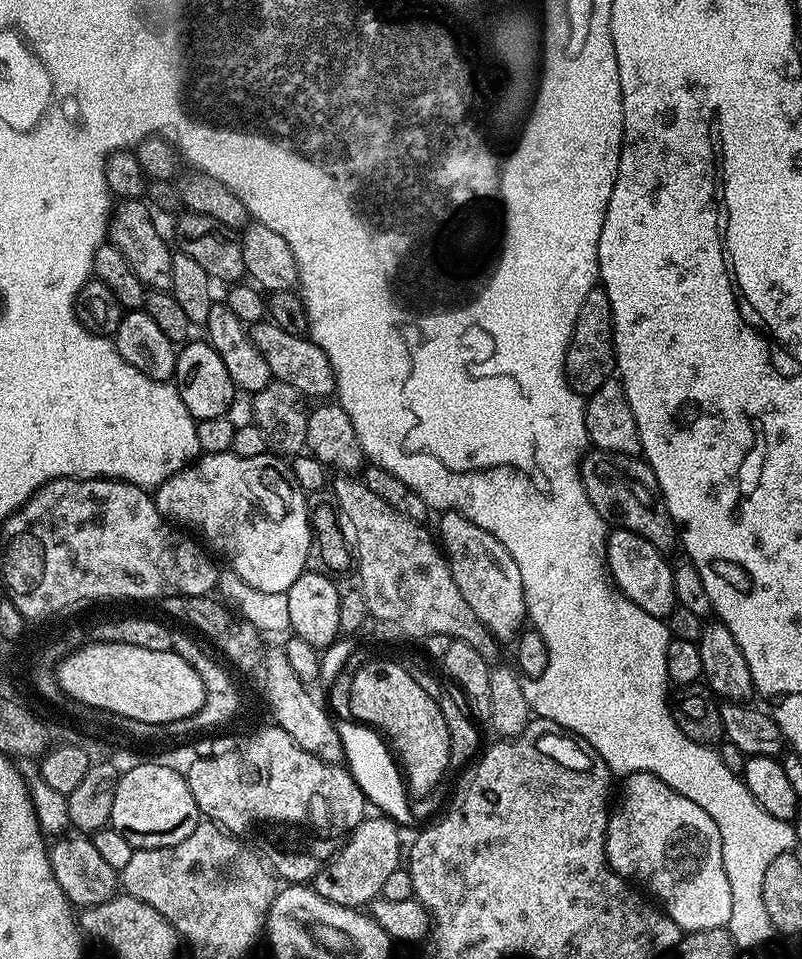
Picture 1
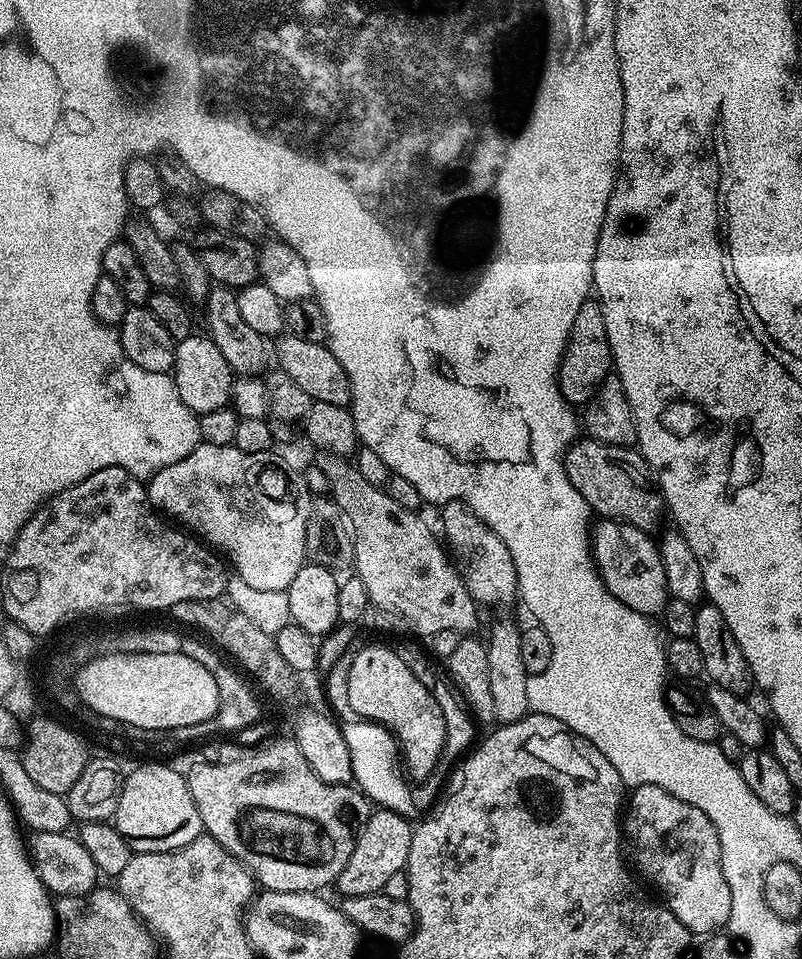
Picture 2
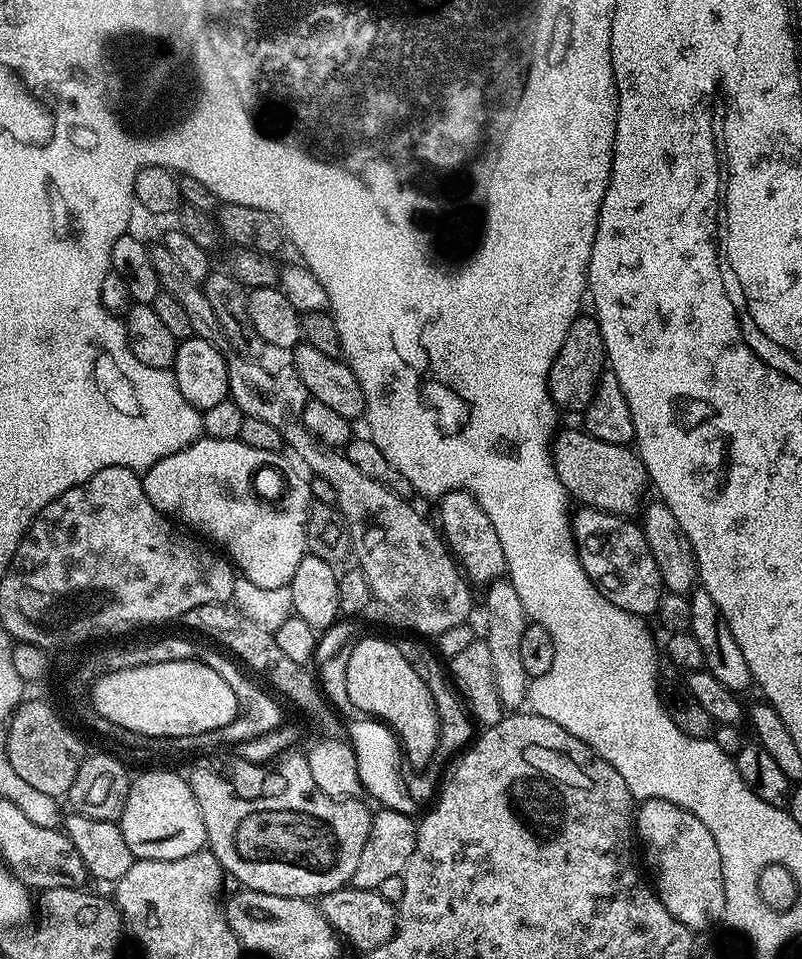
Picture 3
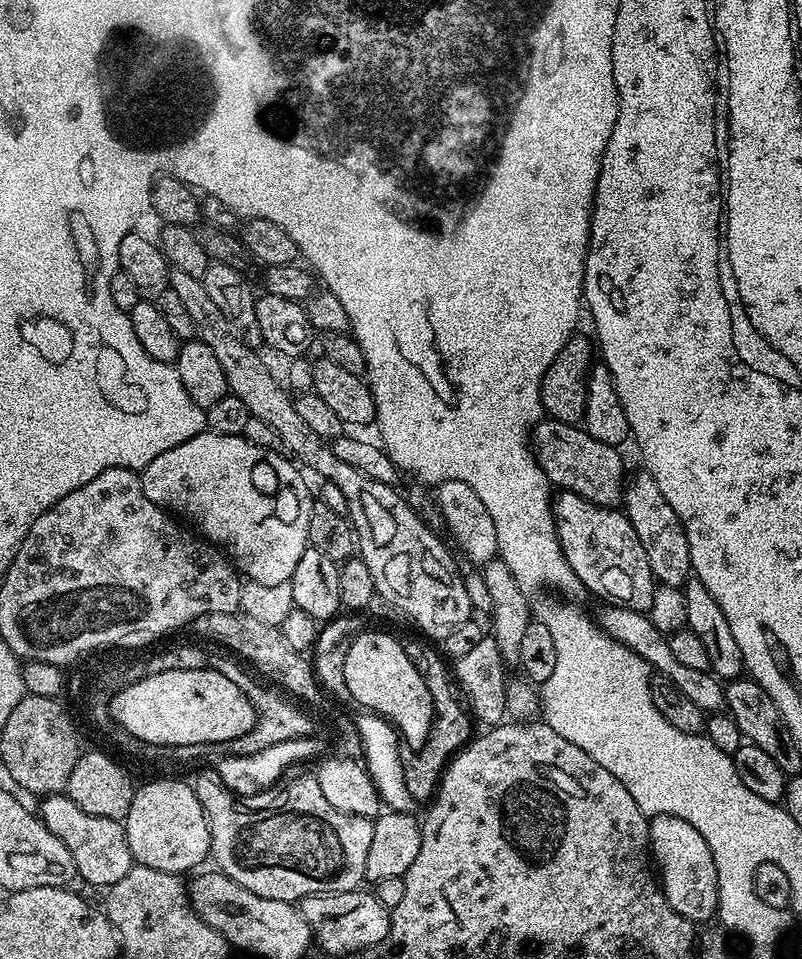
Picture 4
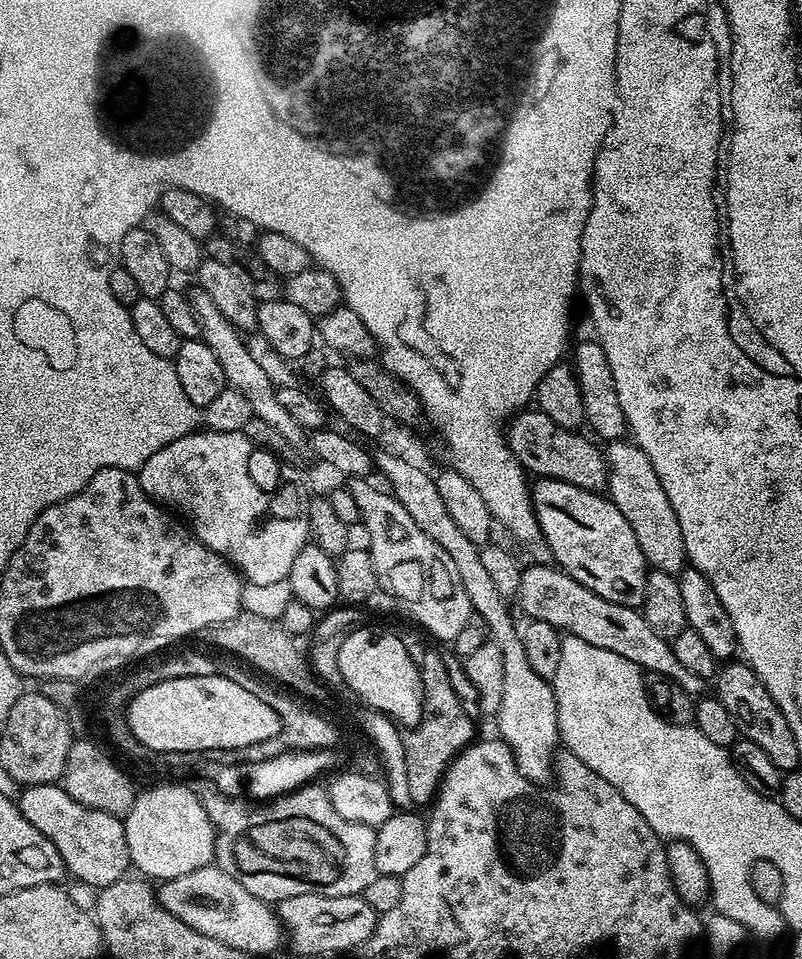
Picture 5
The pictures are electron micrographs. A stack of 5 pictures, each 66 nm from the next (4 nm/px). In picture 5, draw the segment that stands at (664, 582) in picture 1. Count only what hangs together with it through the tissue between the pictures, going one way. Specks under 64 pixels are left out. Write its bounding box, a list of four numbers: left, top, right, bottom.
[531,478,650,609]

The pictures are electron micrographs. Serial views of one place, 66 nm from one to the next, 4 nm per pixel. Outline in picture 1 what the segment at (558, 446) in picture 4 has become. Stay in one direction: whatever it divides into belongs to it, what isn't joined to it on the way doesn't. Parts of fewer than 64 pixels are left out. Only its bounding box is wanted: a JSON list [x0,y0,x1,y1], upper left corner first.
[580,450,678,550]

